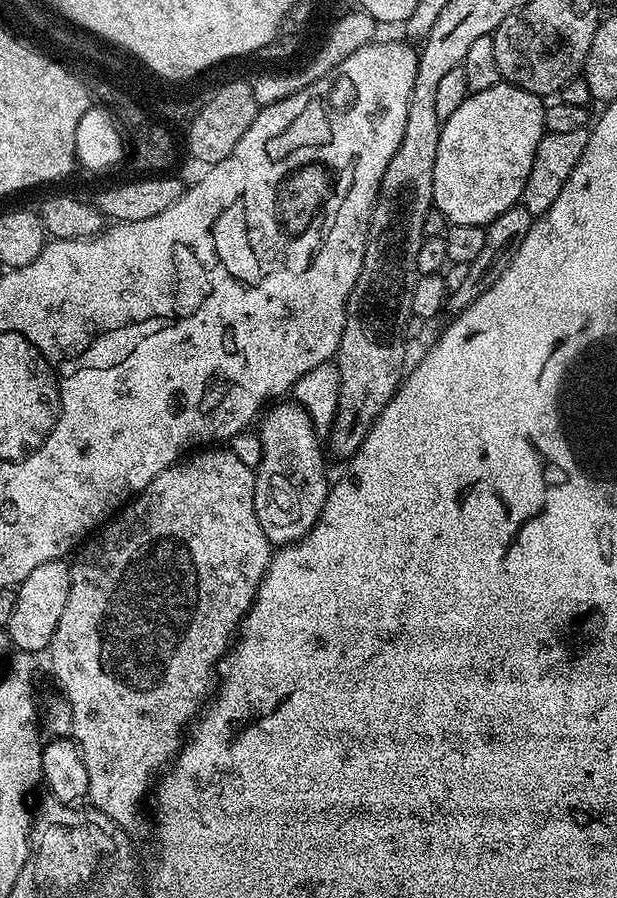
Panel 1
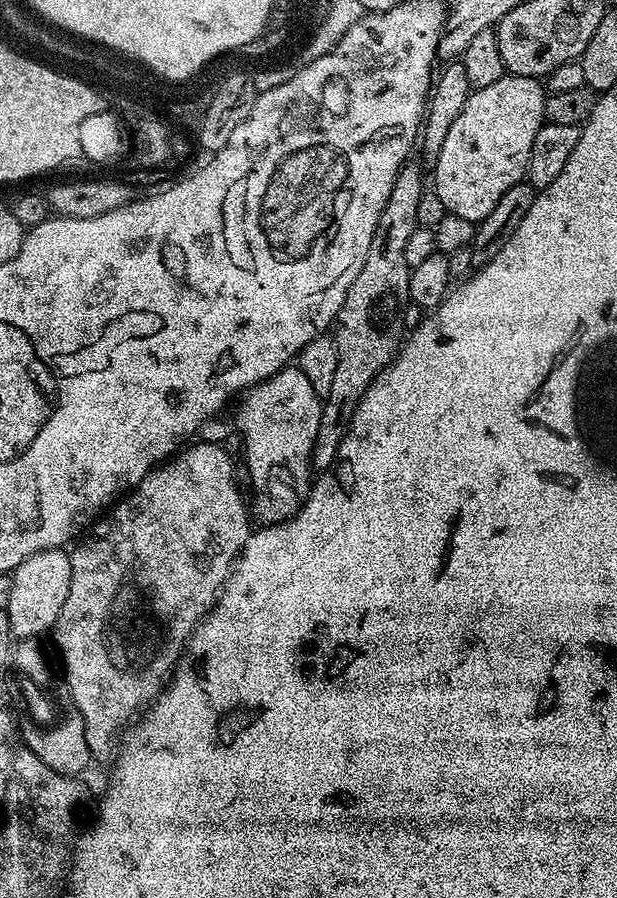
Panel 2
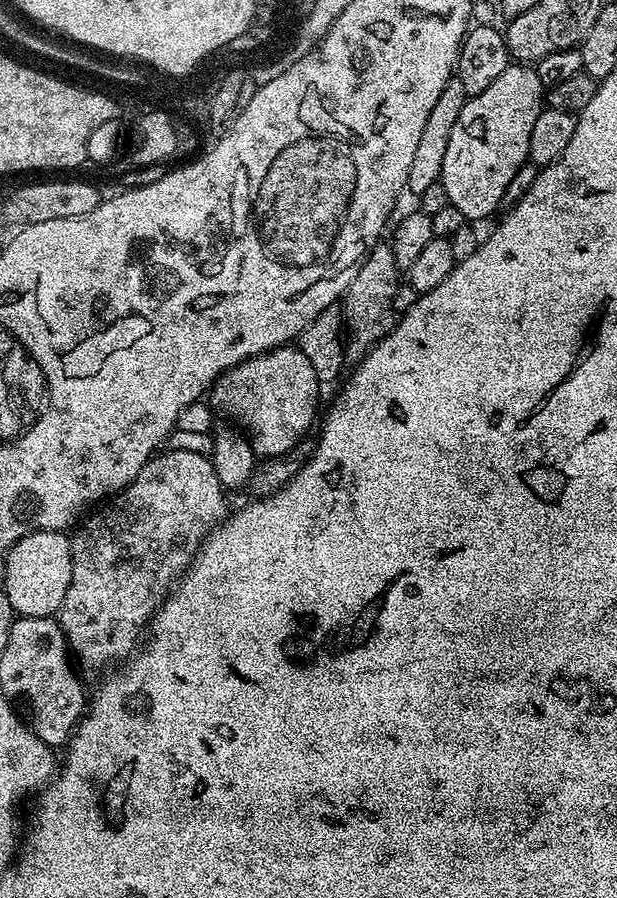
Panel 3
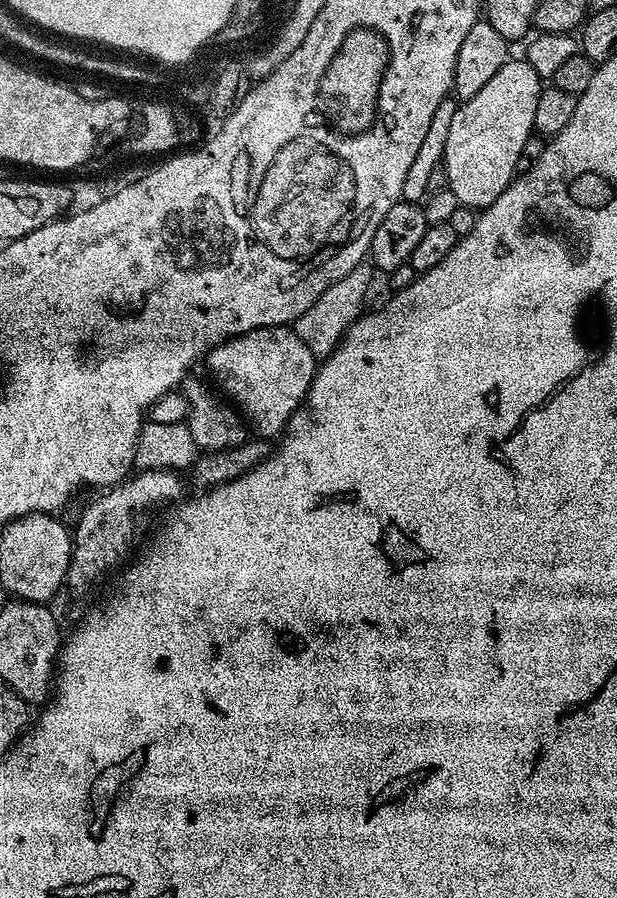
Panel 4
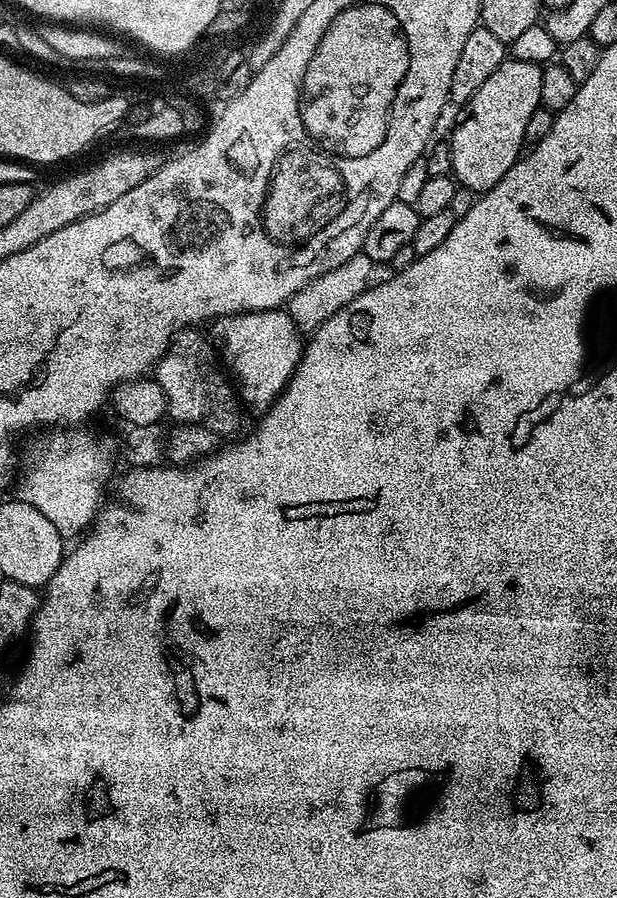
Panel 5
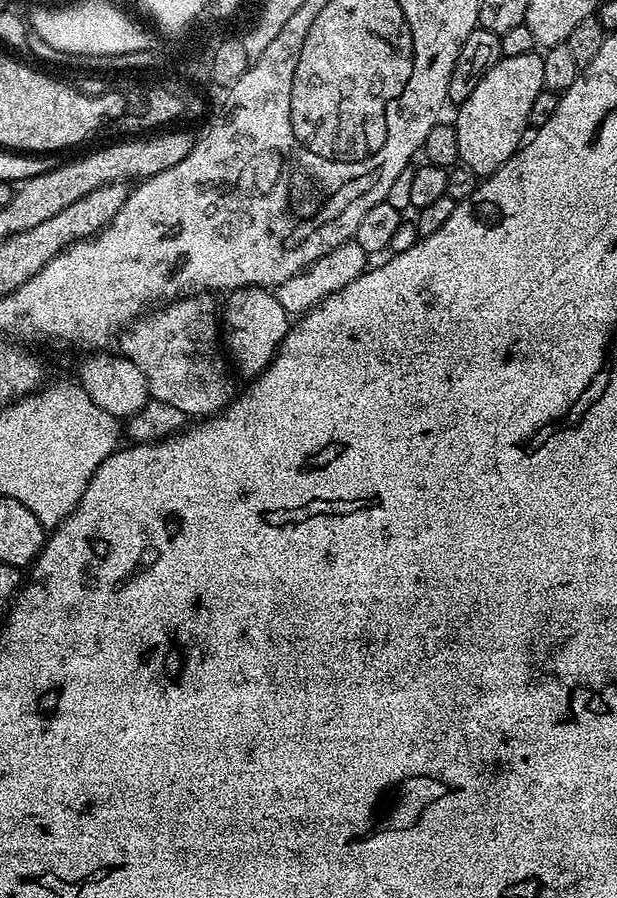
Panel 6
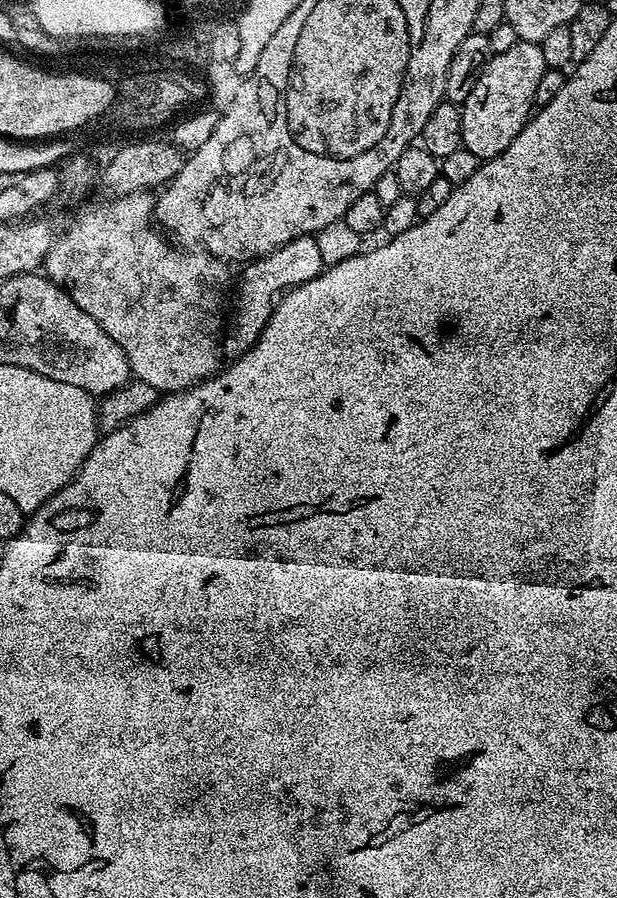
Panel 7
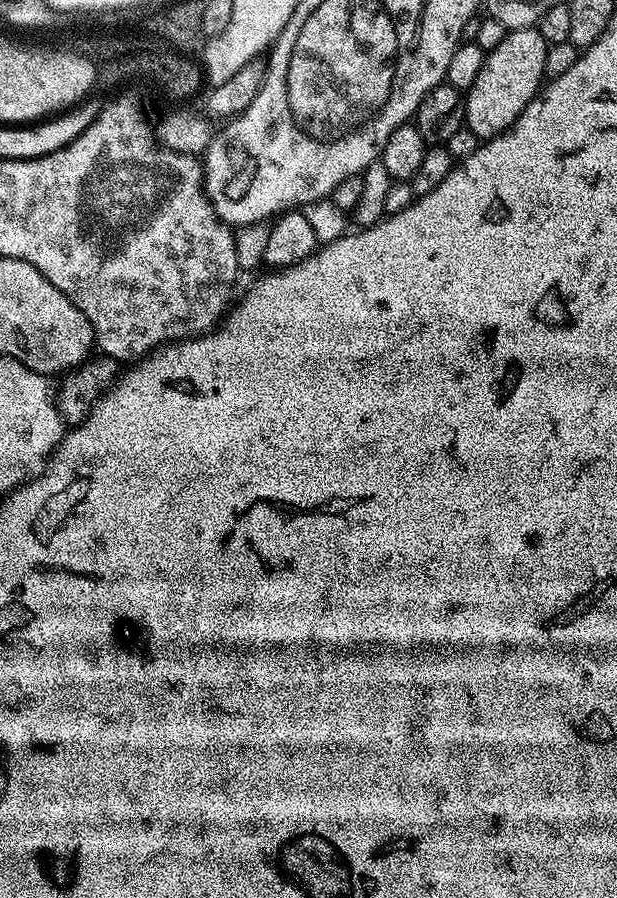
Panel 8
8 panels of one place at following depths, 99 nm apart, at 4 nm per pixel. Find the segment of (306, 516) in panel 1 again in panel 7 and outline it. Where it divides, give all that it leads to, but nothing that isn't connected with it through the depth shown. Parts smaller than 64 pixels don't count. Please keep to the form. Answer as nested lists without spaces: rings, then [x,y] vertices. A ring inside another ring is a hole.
[[[315,235],[299,236],[286,246],[274,250],[269,256],[262,256],[243,265],[240,277],[235,277],[236,301],[230,304],[230,319],[226,324],[226,348],[232,354],[239,354],[253,348],[262,334],[274,307],[274,301],[289,287],[288,276],[296,278],[311,278],[323,272],[326,265],[322,258],[322,250],[318,250]]]

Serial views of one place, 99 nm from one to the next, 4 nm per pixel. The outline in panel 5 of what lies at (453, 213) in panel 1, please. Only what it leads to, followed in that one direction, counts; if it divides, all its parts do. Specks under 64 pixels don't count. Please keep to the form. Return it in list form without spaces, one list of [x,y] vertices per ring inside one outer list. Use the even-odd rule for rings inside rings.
[[[506,58],[502,66],[486,78],[478,94],[457,111],[460,113],[452,128],[450,147],[452,176],[460,188],[468,188],[475,194],[488,192],[502,182],[502,174],[520,159],[526,148],[526,121],[536,108],[541,107],[543,73],[543,67],[534,62]]]

